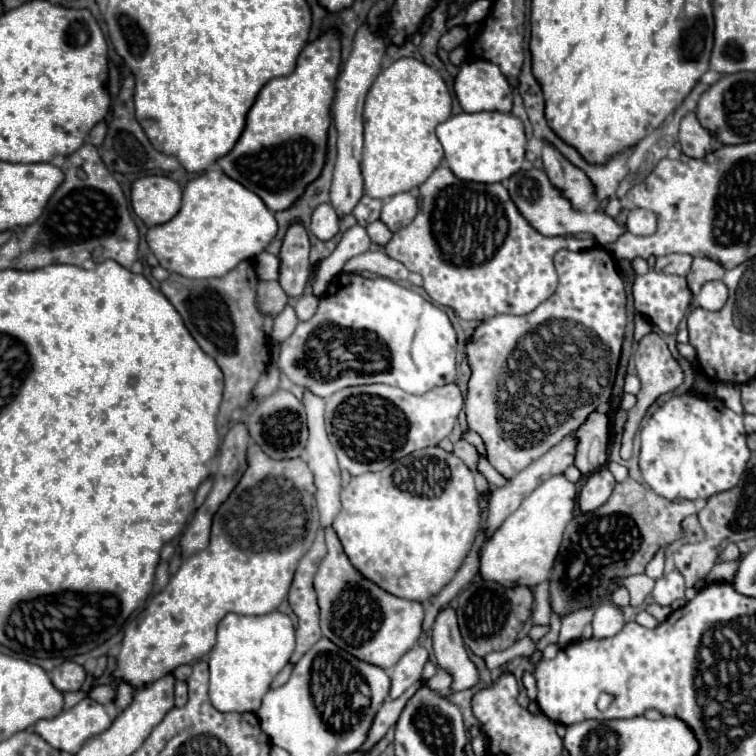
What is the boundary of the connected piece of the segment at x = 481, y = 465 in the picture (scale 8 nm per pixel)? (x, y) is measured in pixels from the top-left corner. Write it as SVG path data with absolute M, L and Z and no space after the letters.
M480 455L480 459L478 459L478 471L486 477L488 483L492 483L492 485L496 485L496 487L502 487L502 485L506 483L506 479L504 479L504 477L486 461L486 457L482 457L482 455Z

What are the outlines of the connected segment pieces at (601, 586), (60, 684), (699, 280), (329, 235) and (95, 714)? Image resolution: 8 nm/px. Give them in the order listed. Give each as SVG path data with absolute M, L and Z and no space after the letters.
M630 477L616 483L612 497L600 509L576 515L564 531L562 547L550 575L552 613L566 617L572 611L610 601L622 579L644 573L658 549L666 549L670 543L683 537L680 523L688 515L698 515L704 505L704 499L668 501Z
M66 661L62 665L58 665L54 671L52 671L52 683L56 689L60 691L78 691L82 687L86 679L86 671L82 665L74 663L74 661Z
M696 257L694 263L692 263L692 271L688 273L688 287L694 295L698 295L700 287L706 283L706 281L712 281L712 279L722 279L724 277L724 267L712 259L706 259L706 257Z
M322 203L314 209L312 213L312 223L310 223L310 231L320 239L320 241L328 241L334 239L338 233L338 215L334 211L334 207L330 203Z
M90 697L52 719L38 721L32 729L54 749L76 755L80 747L112 725L106 709Z

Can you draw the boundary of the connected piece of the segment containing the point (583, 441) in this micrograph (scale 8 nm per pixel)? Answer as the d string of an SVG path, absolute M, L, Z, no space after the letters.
M594 411L586 423L578 429L578 451L574 465L582 471L582 475L590 475L592 471L606 465L608 459L608 417Z

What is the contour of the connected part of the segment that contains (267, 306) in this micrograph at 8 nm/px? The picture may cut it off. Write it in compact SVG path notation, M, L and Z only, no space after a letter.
M260 281L256 289L256 301L260 313L266 317L276 317L288 303L288 295L280 287L278 281Z

